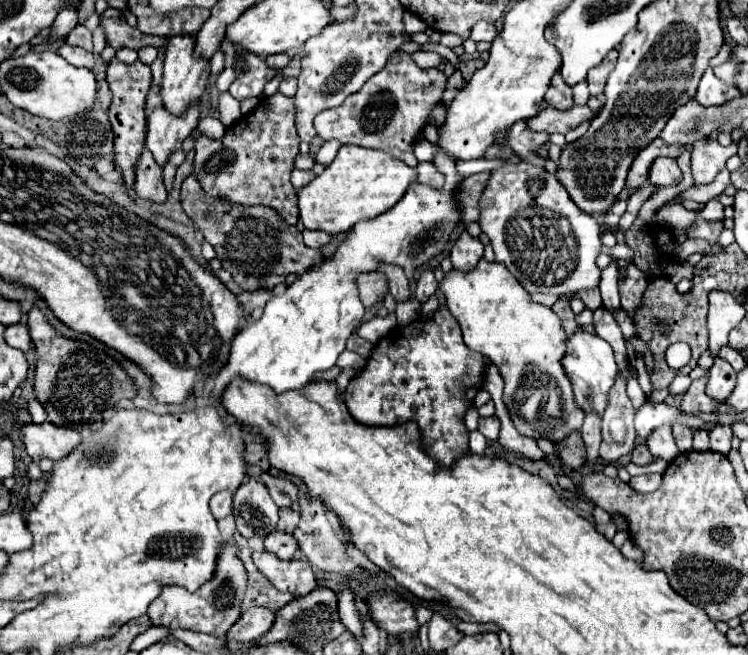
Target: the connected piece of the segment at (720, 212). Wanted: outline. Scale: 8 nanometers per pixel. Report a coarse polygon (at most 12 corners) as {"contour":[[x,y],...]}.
{"contour":[[718,197],[706,203],[702,215],[710,221],[724,217]]}

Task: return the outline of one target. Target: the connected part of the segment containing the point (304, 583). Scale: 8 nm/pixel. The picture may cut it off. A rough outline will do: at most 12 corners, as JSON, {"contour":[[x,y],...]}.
{"contour":[[268,551],[252,559],[278,591],[304,595],[316,587],[306,561]]}

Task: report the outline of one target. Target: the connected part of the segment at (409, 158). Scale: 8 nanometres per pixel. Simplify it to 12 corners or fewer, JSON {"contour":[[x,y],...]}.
{"contour":[[398,51],[340,107],[324,141],[416,167],[414,139],[446,75]]}

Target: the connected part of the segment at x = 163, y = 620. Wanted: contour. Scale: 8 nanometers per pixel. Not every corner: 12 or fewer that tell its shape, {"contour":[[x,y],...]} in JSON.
{"contour":[[228,541],[214,581],[162,589],[152,625],[222,639],[240,617],[246,569]]}

